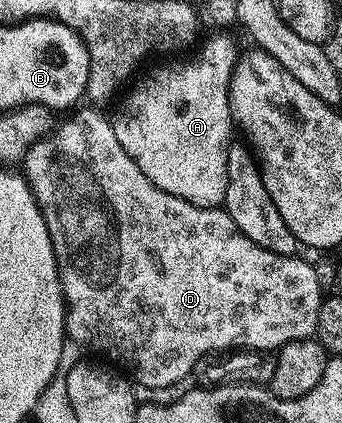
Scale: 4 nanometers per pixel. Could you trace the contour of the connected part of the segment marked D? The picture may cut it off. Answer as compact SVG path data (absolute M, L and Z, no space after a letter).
M82 110L79 114L73 114L69 115L70 122L39 139L24 159L26 183L30 185L34 199L48 224L58 265L58 279L62 285L62 301L66 304L66 332L71 343L79 342L94 353L91 355L101 356L115 367L125 368L139 387L142 385L150 390L162 390L165 386L176 385L181 378L189 379L193 375L195 364L209 355L230 352L235 348L274 352L289 342L315 337L324 291L318 283L317 272L301 256L280 255L254 243L237 227L225 208L200 208L196 204L188 204L188 200L180 200L156 188L156 184L152 184L152 180L148 180L148 176L140 172L132 156L128 156L128 152L120 148L120 140L116 140L116 132L108 118L94 110Z

